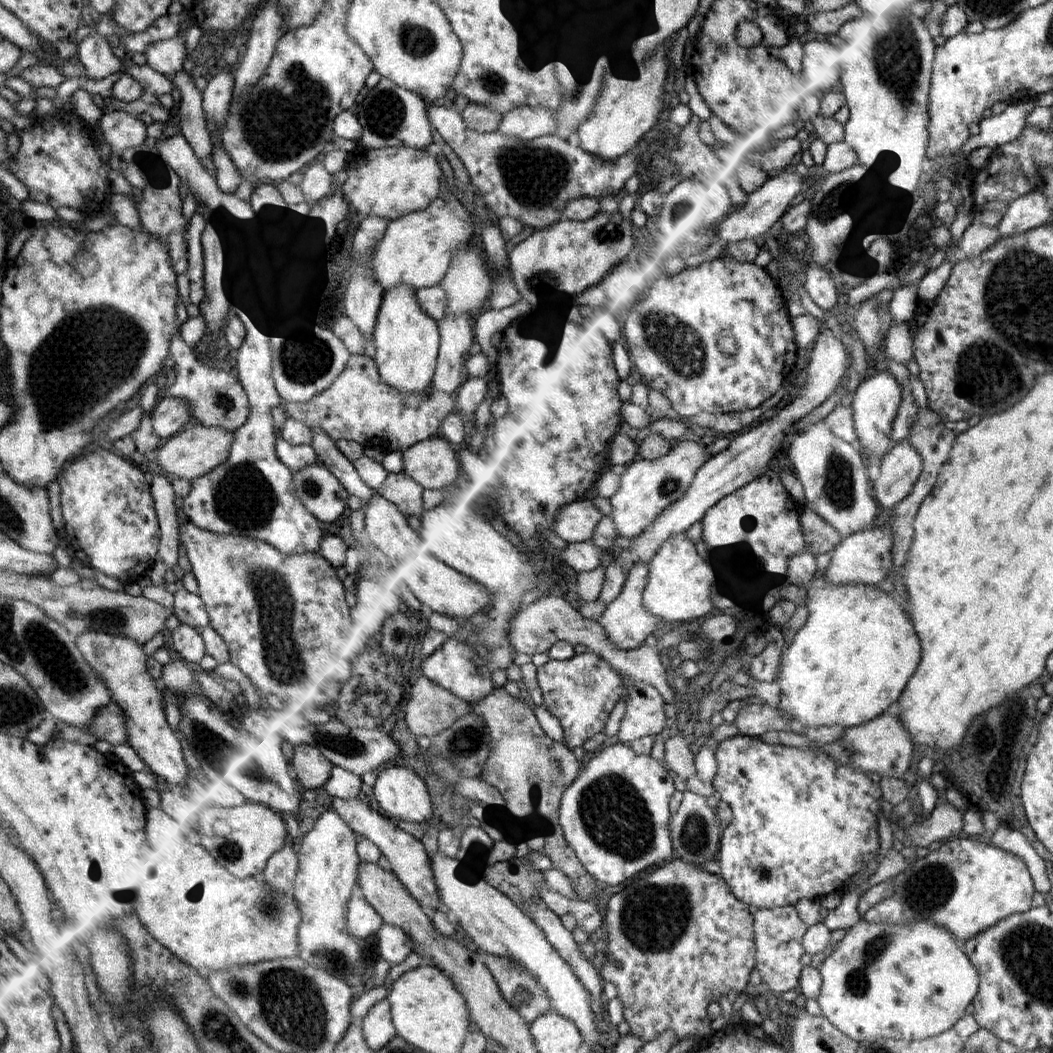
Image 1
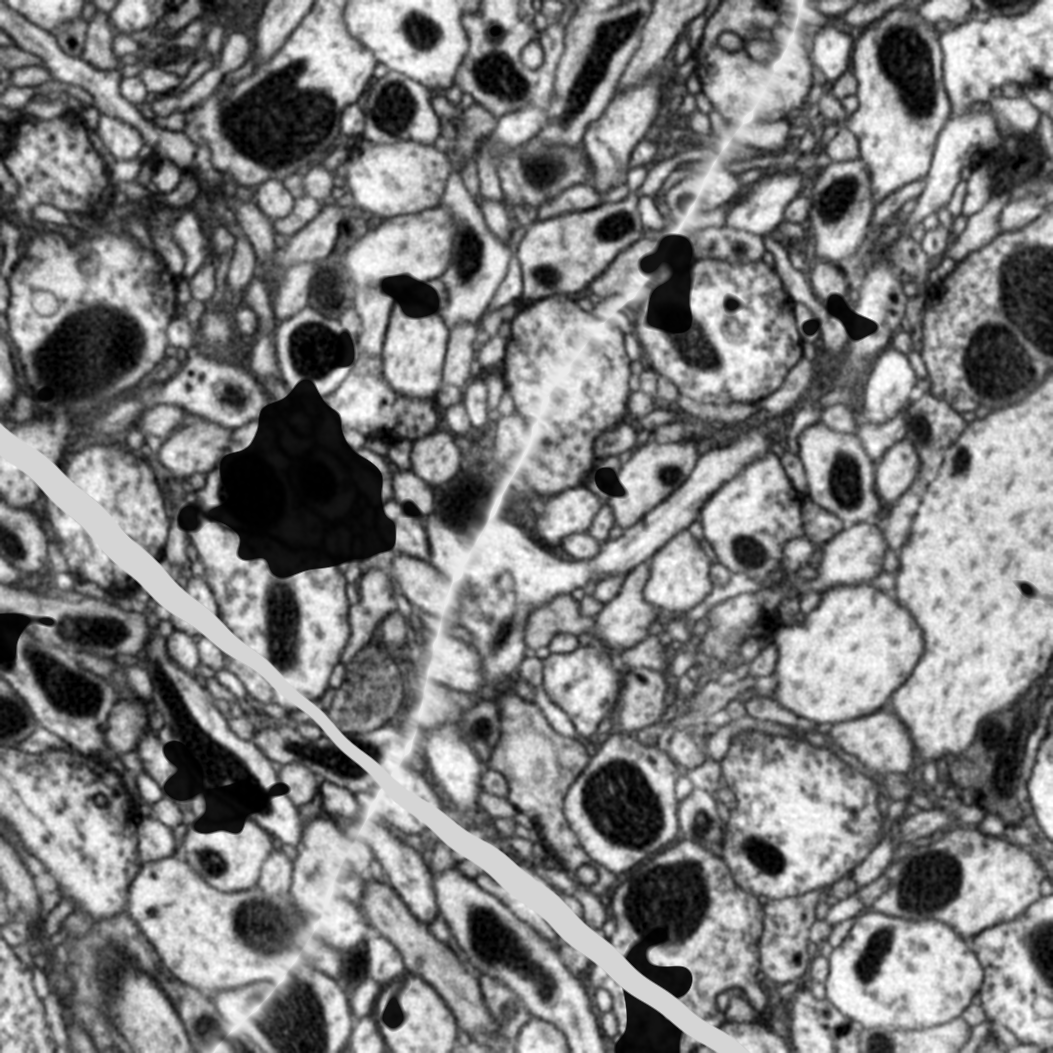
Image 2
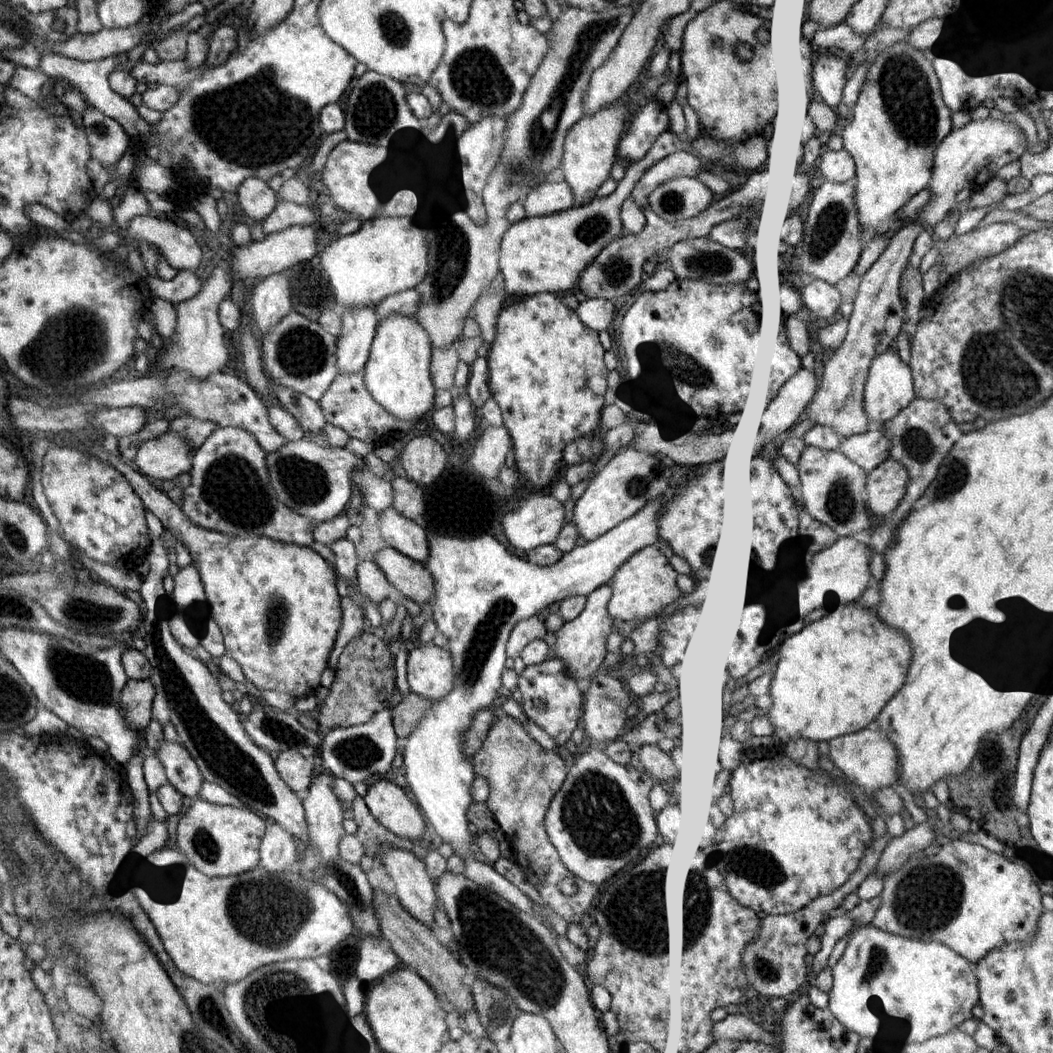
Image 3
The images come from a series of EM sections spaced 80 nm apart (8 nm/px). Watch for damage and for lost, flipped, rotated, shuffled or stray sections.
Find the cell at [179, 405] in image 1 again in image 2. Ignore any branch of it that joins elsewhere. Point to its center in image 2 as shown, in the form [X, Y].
[163, 419]

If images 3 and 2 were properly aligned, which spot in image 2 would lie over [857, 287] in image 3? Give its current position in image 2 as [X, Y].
[863, 272]

